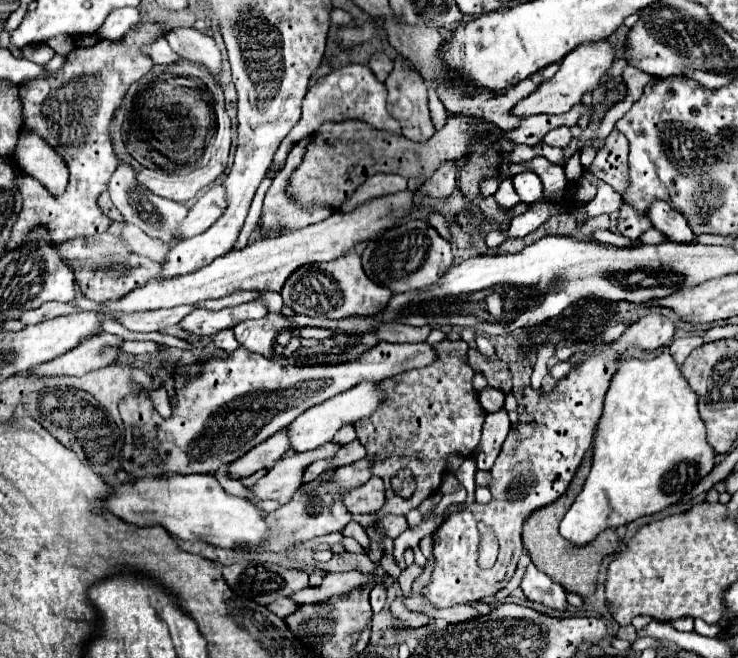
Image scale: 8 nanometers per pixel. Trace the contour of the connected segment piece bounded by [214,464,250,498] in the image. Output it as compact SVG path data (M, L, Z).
M229 464L221 465L221 470L217 470L217 472L214 474L216 479L220 482L224 490L226 490L226 492L229 494L244 498L249 497L250 491L247 487L245 487L241 482L235 482L226 476L226 469L228 466Z

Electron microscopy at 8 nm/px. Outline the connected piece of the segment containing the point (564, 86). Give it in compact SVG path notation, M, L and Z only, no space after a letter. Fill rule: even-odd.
M596 40L596 42L586 42L574 48L570 54L564 56L560 70L552 80L544 80L536 92L532 92L528 98L516 104L514 114L518 116L532 116L532 114L564 114L572 106L582 102L584 94L592 94L600 82L602 76L612 68L616 58L616 46L612 46L608 40Z

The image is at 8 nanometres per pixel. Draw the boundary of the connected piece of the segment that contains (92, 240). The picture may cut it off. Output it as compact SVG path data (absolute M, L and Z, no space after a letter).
M110 232L88 236L88 238L68 240L58 246L58 252L64 258L64 262L74 270L80 290L86 294L86 298L90 298L94 302L120 298L120 296L128 294L130 290L144 286L148 280L158 278L158 274L162 272L162 266L158 262L132 254L124 246L124 242L120 238L116 242L116 236Z

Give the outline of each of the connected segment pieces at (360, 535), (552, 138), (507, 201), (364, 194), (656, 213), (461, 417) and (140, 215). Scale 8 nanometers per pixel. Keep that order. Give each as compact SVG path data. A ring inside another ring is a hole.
M348 524L348 526L342 530L342 534L344 534L344 536L352 536L352 538L356 538L356 540L360 542L362 548L370 546L370 538L368 538L368 534L366 534L358 524Z
M558 126L558 128L550 130L550 134L544 136L544 144L548 144L548 146L566 148L570 142L572 142L572 132L568 126Z
M504 178L504 180L500 182L500 188L496 190L494 196L496 196L498 204L504 206L504 208L510 208L510 206L514 206L514 204L518 202L518 196L516 196L516 190L510 178Z
M378 174L374 178L370 178L366 184L362 184L354 196L340 208L340 210L352 210L356 208L360 202L378 198L378 196L386 196L386 194L394 194L398 190L406 190L408 188L408 180L404 176L388 176L388 174Z
M654 200L650 204L648 218L652 220L656 230L666 234L670 242L692 242L696 238L686 220L680 216L680 212L676 212L664 200Z
M446 337L440 343L434 345L434 348L438 350L438 362L424 366L424 368L402 372L394 378L386 378L380 384L388 394L386 400L382 402L382 406L378 406L378 410L372 416L362 418L354 424L358 440L366 446L368 456L376 456L376 462L372 466L374 468L372 474L380 476L384 480L384 486L386 486L386 504L376 514L376 518L384 518L386 514L406 516L408 510L422 504L430 494L434 494L440 488L442 474L446 472L446 458L452 452L460 452L460 454L468 456L480 442L480 430L482 430L482 424L484 424L484 416L480 416L480 404L476 400L476 390L472 388L474 370L466 362L468 344L466 342L453 342ZM402 468L410 468L414 472L416 490L412 494L412 498L400 498L392 490L392 484L390 484L392 474L396 474Z
M120 162L118 164L116 172L112 174L112 178L108 182L108 192L110 192L112 204L124 216L124 222L136 224L138 228L142 228L152 238L160 238L160 240L164 240L164 242L168 242L172 246L176 244L176 240L172 238L172 232L174 232L174 226L188 212L186 204L178 204L178 202L172 202L168 198L158 198L158 196L154 196L154 192L148 192L146 186L136 182L136 172L134 172L134 168L128 162Z

